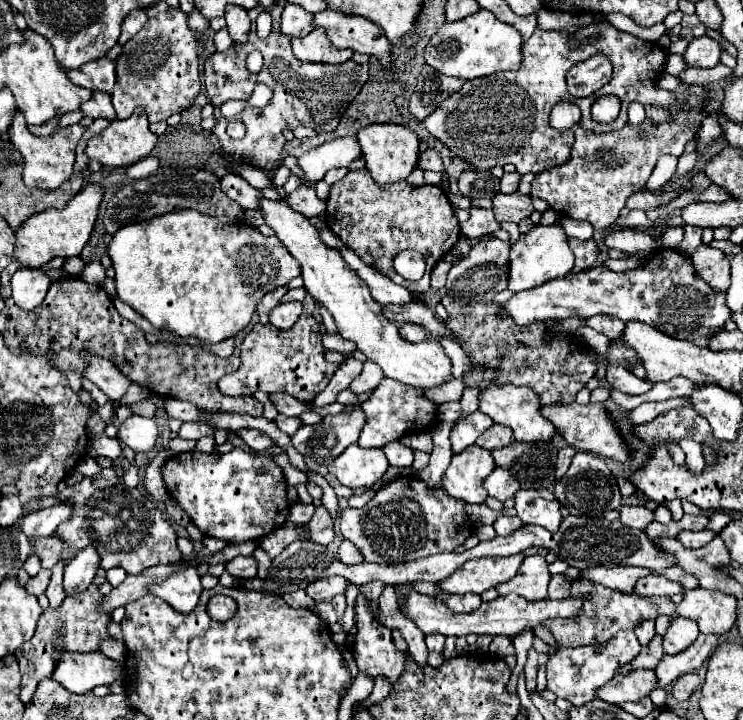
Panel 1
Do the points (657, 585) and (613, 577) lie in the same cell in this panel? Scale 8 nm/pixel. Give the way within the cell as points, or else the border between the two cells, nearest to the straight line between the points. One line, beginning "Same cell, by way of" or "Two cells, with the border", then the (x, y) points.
Two cells, with the border (633, 593), (633, 589), (636, 587), (637, 581), (640, 578), (643, 578), (644, 576), (651, 574), (652, 572)

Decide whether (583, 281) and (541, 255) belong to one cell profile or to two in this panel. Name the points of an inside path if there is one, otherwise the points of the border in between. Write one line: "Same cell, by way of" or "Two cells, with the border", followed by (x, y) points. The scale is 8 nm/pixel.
Two cells, with the border (513, 293), (520, 293), (540, 287), (550, 280), (567, 276), (572, 271)

